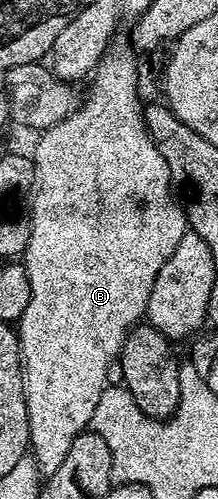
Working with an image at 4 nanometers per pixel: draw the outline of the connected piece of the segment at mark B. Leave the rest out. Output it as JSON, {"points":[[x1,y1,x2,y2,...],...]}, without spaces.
{"points":[[112,44,103,54,90,78,91,94,85,97,79,108,74,109,65,119,61,119,61,123,42,130,40,137,43,138,36,143,35,153,33,152,35,188,31,191,31,234,27,249,21,254,21,264,27,268,31,298,29,307,25,307,25,311,19,316,17,332,19,354,23,360,25,407,29,415,29,435,31,436,29,453,44,478,51,477,53,471,57,471,57,467,65,463,65,455,69,455,69,447,73,447,73,439,77,439,77,435,84,433,90,426,93,411,97,411,97,399,101,399,103,390,109,385,107,372,113,369,113,362,119,356,127,331,134,329,144,320,149,295,153,291,153,283,157,283,157,271,165,267,165,259,173,255,177,243,181,243,181,235,189,232,187,214,183,212,182,204,173,196,167,161,161,155,161,151,157,151,143,122,145,105,144,102,139,102,139,65,135,62,134,55,136,56,130,44]]}

